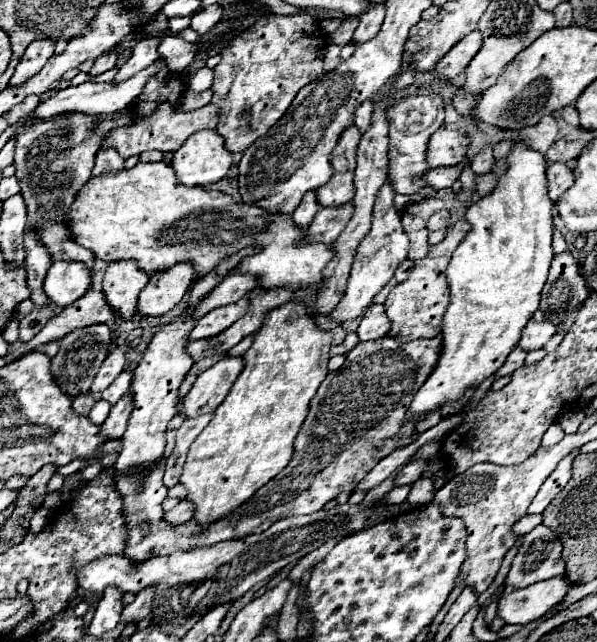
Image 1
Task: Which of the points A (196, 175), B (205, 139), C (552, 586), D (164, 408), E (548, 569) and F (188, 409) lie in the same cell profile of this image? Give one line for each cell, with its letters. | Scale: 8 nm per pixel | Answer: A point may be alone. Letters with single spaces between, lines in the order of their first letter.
A B
C
D
E
F

